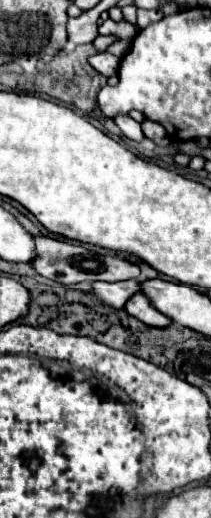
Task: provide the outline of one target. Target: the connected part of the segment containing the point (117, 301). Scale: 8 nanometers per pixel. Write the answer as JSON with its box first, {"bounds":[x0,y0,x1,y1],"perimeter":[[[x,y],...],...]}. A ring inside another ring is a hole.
{"bounds":[92,279,140,309],"perimeter":[[[128,279],[128,281],[116,281],[116,283],[92,283],[94,293],[110,307],[114,309],[124,309],[126,301],[140,291],[140,281],[138,279]]]}

